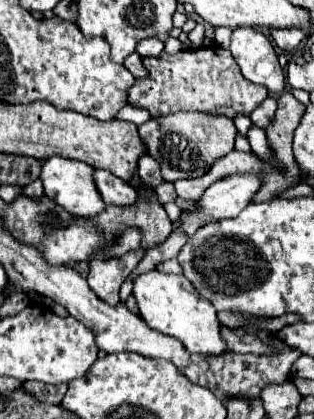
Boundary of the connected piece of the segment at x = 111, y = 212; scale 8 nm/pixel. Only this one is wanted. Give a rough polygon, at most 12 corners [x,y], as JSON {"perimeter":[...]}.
{"perimeter":[[152,189],[150,201],[132,207],[108,205],[86,217],[120,237],[130,227],[144,233],[144,251],[164,243],[172,225]]}

